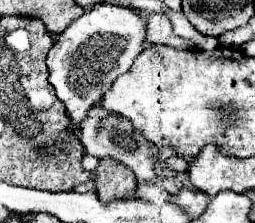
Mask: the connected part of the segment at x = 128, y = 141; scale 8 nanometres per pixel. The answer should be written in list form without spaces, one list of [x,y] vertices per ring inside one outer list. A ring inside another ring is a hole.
[[[95,104],[95,106],[89,110],[87,118],[79,124],[79,132],[81,132],[81,138],[79,138],[79,140],[81,140],[81,144],[85,146],[85,152],[91,154],[91,156],[97,156],[97,158],[105,158],[105,156],[117,158],[119,162],[123,162],[127,168],[131,168],[131,170],[135,172],[139,184],[151,182],[151,180],[155,178],[155,174],[157,174],[157,168],[161,166],[161,164],[159,164],[159,146],[155,146],[153,142],[145,140],[143,132],[137,130],[137,128],[131,124],[131,120],[125,118],[125,116],[121,116],[119,124],[117,124],[113,130],[97,130],[97,128],[101,128],[99,122],[101,122],[103,118],[107,118],[107,116],[111,116],[111,112],[105,110],[101,104]]]

